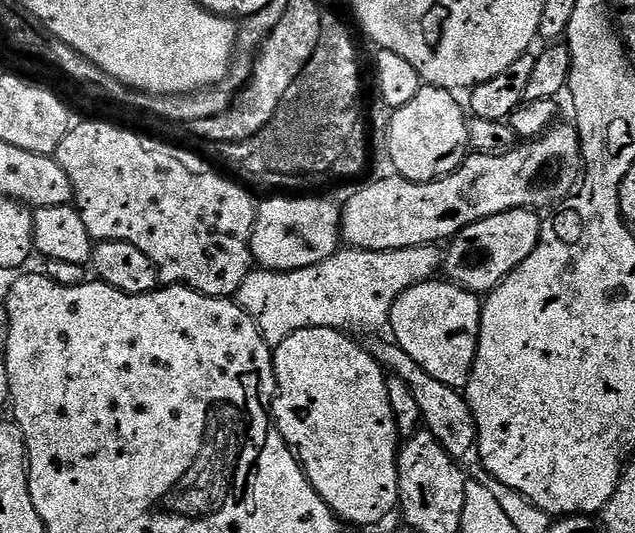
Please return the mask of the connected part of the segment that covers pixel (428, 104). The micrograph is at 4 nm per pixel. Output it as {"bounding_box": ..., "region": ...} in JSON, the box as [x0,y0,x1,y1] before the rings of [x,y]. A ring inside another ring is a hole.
{"bounding_box":[389,84,469,181],"region":[[[422,84],[419,95],[402,109],[393,110],[389,128],[389,159],[392,168],[409,181],[435,181],[454,173],[464,163],[469,147],[466,110],[447,89]]]}

